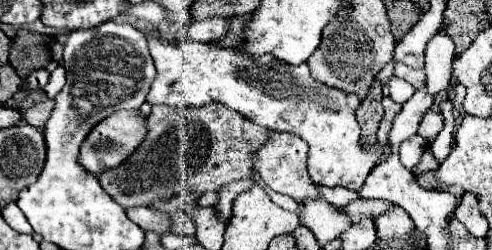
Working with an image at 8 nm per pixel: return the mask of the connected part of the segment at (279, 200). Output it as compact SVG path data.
M268 191L268 195L270 195L270 199L272 199L278 207L282 207L282 209L286 209L286 211L294 211L294 213L300 215L300 205L298 205L294 199L290 199L290 197L286 197L286 195L280 195L280 193L276 193L276 191Z

